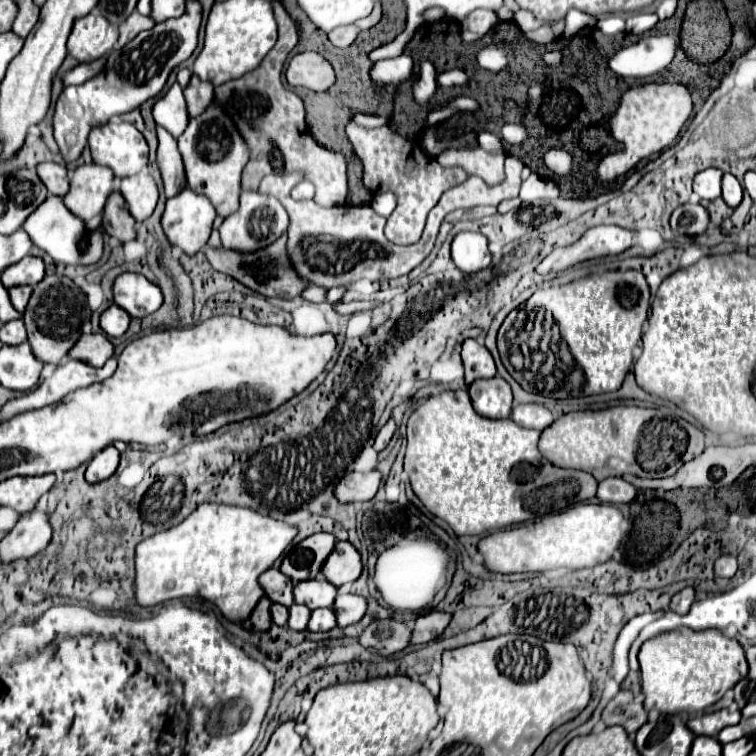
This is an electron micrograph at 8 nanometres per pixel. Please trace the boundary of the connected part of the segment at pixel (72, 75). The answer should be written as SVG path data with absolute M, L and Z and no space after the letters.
M106 56L98 58L96 62L78 64L78 66L76 66L76 68L72 68L70 72L66 72L66 76L64 76L64 86L70 86L70 84L82 84L82 82L86 82L86 80L94 78L96 74L100 74L100 72L102 72L104 64L106 64Z

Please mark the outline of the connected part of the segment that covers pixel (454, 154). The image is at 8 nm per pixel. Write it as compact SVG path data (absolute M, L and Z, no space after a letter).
M450 148L436 158L442 166L460 166L468 176L480 176L488 186L496 186L504 180L504 154L494 156L482 148Z

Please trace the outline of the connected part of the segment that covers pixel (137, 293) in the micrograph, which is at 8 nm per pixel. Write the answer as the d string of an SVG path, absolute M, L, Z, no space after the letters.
M134 272L118 274L112 284L112 294L114 304L124 308L132 318L144 318L162 304L160 288Z

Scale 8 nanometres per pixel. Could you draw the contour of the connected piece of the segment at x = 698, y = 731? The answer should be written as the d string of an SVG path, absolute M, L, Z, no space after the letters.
M716 710L710 714L700 714L696 718L692 718L688 722L688 728L696 734L696 736L710 736L716 738L718 732L726 726L738 724L740 722L740 710Z

